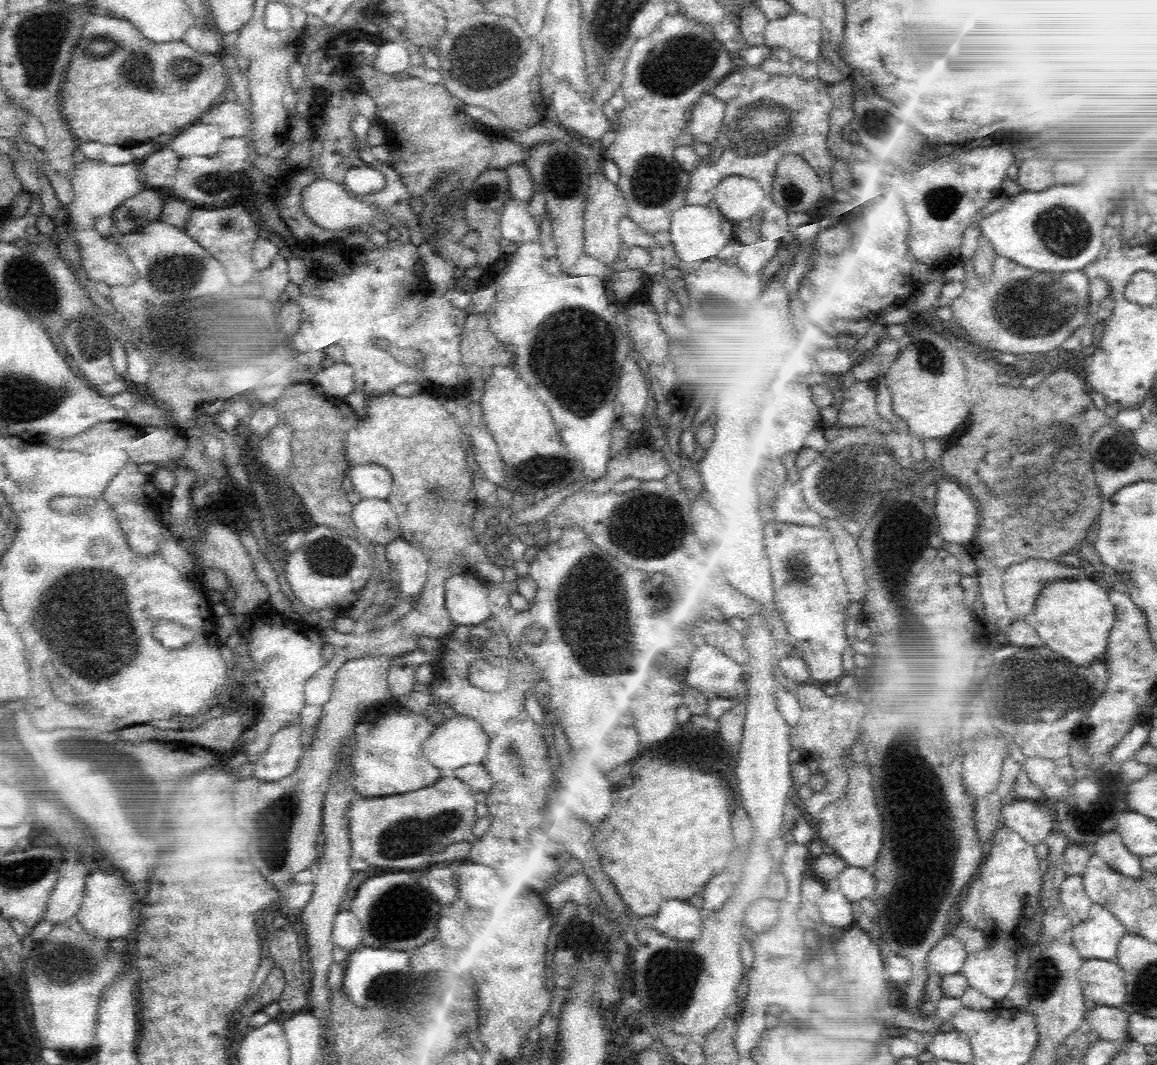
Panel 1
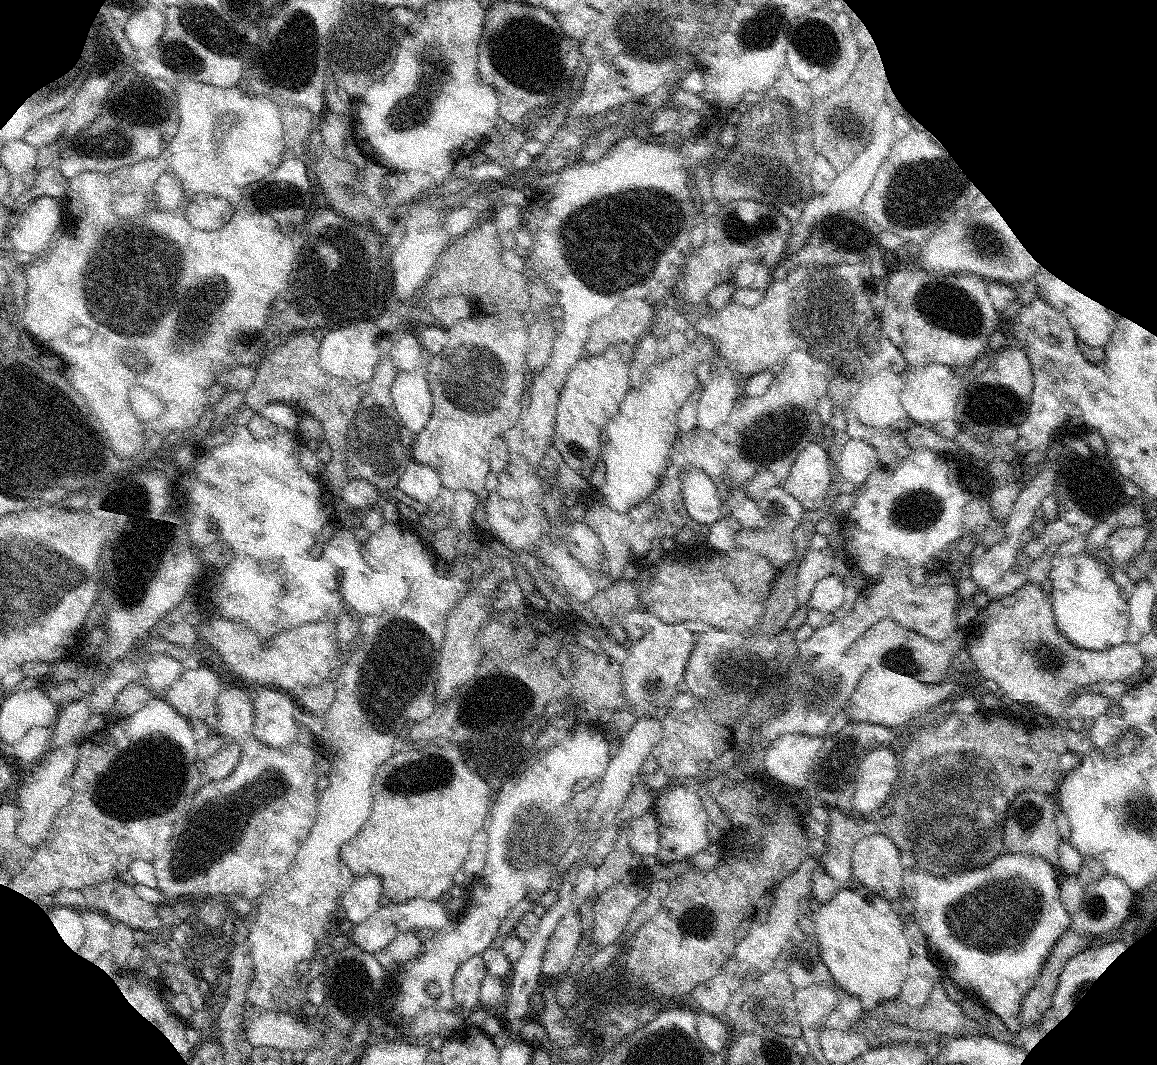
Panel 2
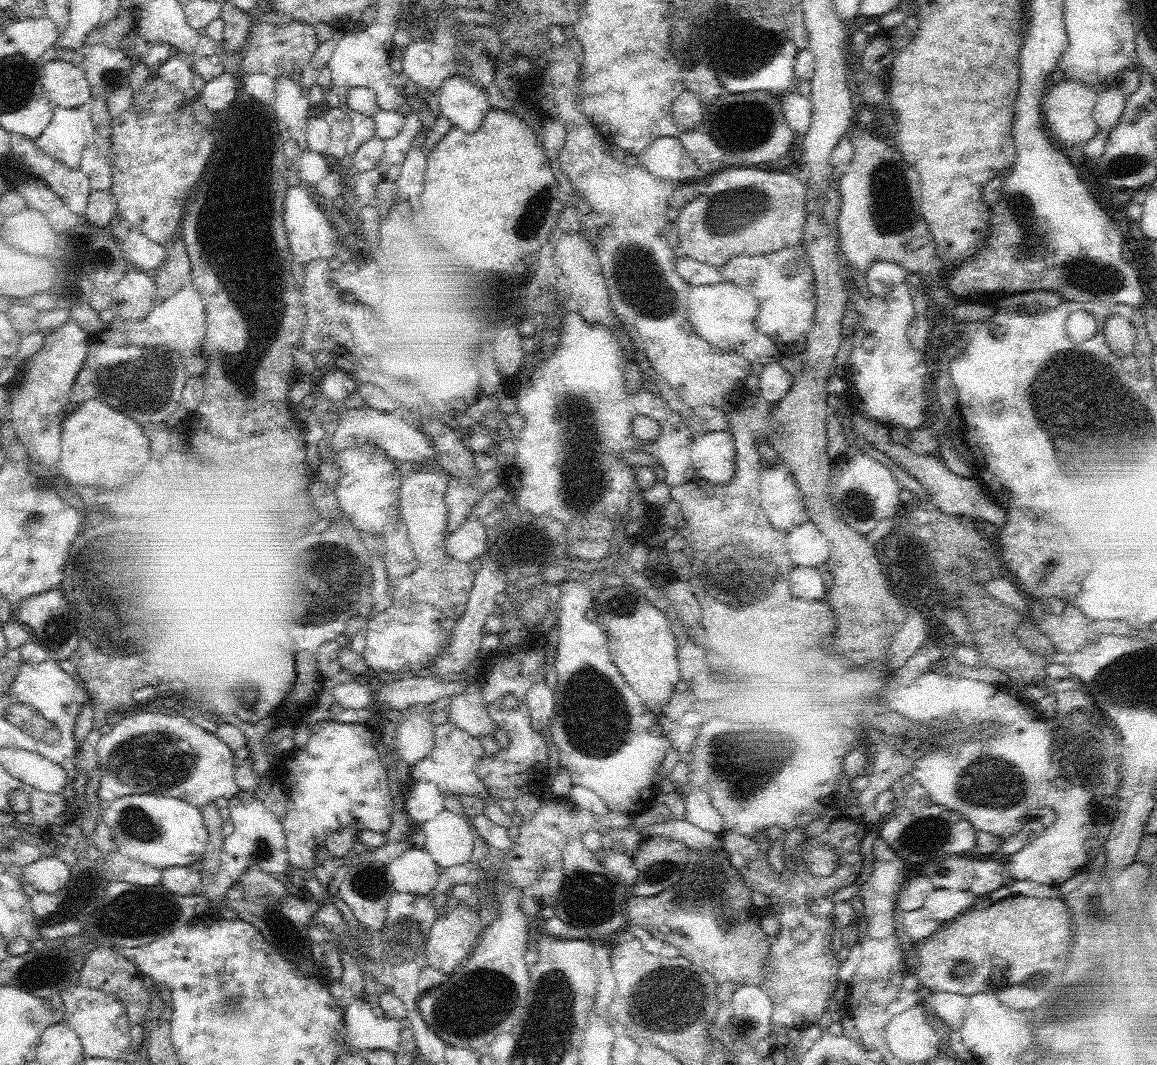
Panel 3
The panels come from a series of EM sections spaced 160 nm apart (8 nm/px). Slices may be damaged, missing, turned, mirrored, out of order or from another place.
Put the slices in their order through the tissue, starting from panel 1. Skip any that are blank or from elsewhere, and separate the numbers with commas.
1, 3, 2

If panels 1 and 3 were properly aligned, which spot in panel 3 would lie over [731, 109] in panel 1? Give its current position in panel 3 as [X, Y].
[422, 958]

